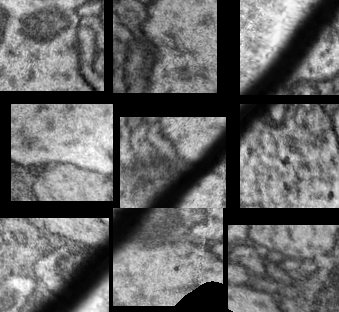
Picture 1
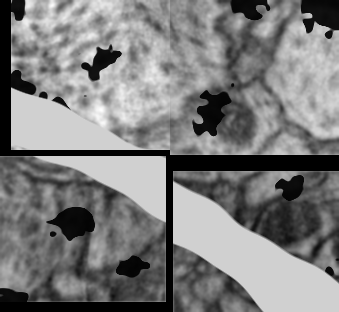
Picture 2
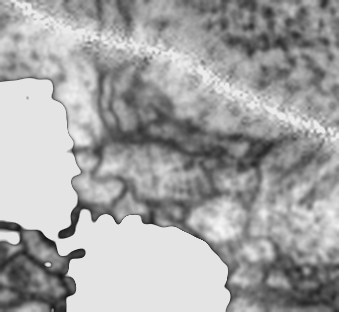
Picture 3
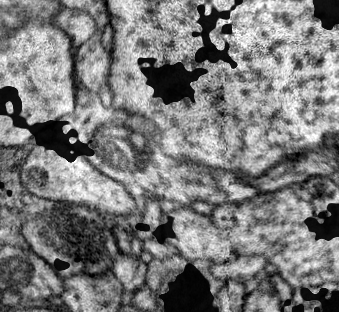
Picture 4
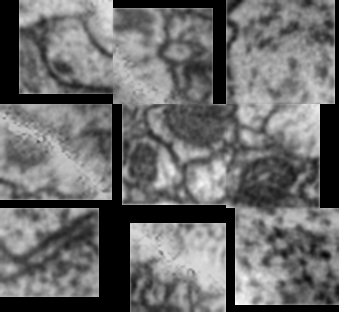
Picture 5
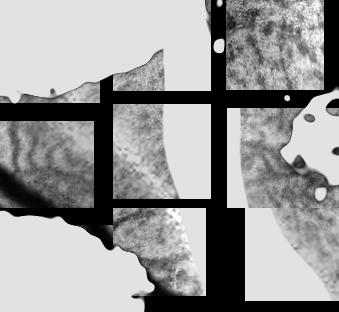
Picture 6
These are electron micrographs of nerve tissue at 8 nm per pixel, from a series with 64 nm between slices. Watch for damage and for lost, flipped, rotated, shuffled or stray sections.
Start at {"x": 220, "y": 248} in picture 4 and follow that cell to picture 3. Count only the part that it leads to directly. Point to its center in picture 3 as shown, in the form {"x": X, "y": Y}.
{"x": 224, "y": 221}

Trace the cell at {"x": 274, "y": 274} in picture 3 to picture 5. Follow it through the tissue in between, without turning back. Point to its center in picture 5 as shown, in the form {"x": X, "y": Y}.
{"x": 180, "y": 296}

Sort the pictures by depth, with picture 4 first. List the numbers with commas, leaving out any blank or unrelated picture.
4, 2, 5, 6, 1, 3

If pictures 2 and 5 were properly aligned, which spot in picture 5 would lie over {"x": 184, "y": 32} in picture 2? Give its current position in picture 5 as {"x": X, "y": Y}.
{"x": 267, "y": 39}

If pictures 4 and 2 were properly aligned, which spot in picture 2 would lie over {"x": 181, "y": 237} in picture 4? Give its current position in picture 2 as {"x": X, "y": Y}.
{"x": 142, "y": 234}

